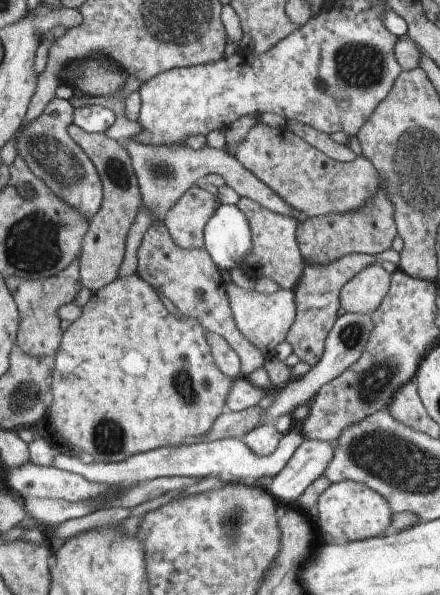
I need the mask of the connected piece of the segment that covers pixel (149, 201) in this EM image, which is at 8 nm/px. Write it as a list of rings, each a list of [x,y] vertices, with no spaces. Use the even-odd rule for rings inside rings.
[[[131,138],[128,141],[126,148],[131,156],[134,170],[137,173],[137,179],[141,187],[143,202],[146,209],[152,213],[155,221],[153,223],[165,223],[168,211],[178,205],[178,201],[186,196],[191,188],[196,186],[196,183],[206,177],[206,175],[217,174],[223,177],[225,183],[232,188],[240,197],[246,197],[256,201],[268,210],[273,210],[274,213],[293,217],[300,223],[304,216],[300,211],[295,211],[282,201],[276,193],[266,186],[256,175],[253,175],[231,152],[225,149],[216,149],[206,144],[200,150],[194,151],[192,147],[184,147],[184,145],[140,145],[140,141]]]

